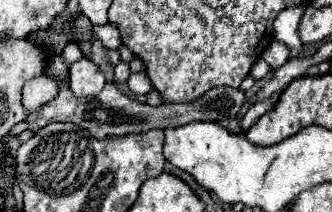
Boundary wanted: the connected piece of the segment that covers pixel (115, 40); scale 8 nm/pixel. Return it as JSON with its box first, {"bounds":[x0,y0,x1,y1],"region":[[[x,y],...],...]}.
{"bounds":[94,23,122,49],"region":[[[106,23],[106,25],[94,25],[94,35],[108,49],[118,49],[122,45],[122,39],[120,39],[118,29],[114,25],[110,25],[110,23]]]}

